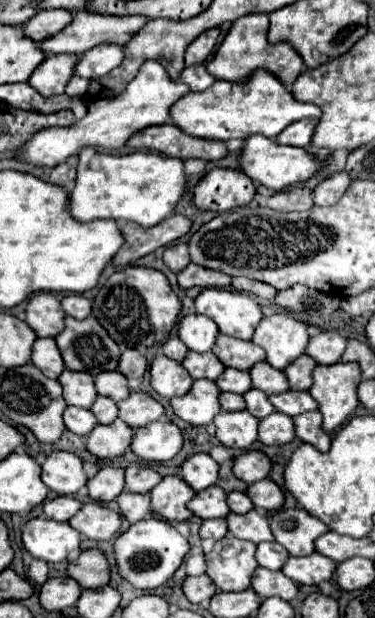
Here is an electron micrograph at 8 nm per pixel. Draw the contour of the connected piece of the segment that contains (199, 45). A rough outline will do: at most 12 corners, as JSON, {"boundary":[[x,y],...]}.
{"boundary":[[220,29],[198,35],[184,55],[186,67],[204,63],[214,51]]}

